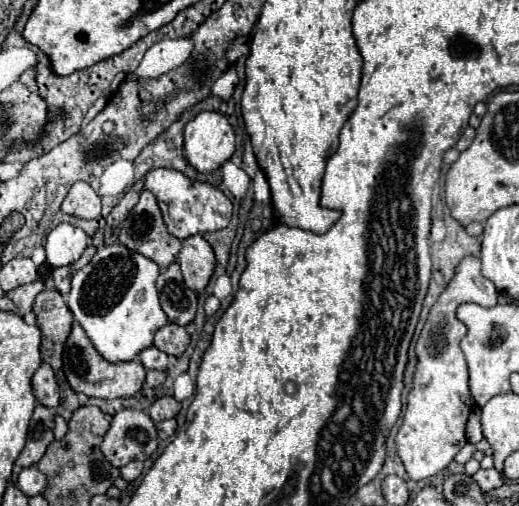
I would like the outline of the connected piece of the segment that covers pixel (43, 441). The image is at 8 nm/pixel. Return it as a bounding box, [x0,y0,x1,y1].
[17,404,53,466]

